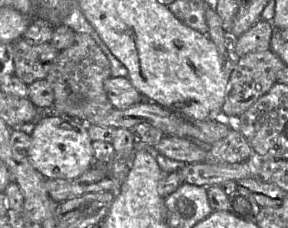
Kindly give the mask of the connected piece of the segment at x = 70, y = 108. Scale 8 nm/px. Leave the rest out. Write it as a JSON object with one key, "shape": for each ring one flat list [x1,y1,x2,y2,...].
{"shape":[[76,33,74,43,61,50,53,60,45,79,54,92,52,114,81,121,107,114,113,109,104,88,105,80,109,77,111,77,110,63,106,55,88,34]]}

